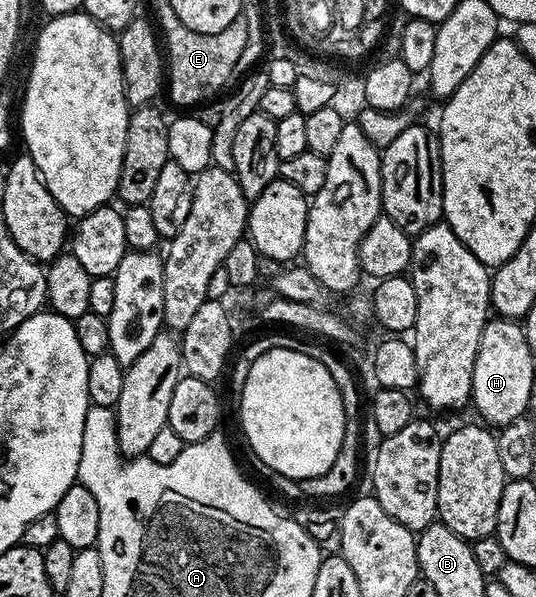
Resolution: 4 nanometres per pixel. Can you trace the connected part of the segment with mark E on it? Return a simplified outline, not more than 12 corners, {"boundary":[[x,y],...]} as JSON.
{"boundary":[[167,18],[165,86],[179,106],[211,98],[239,70],[247,27],[199,34]]}

